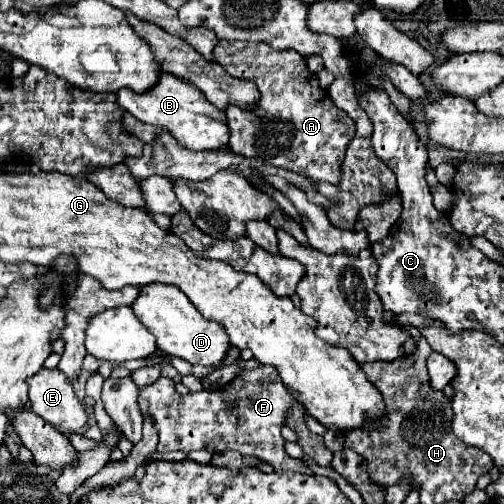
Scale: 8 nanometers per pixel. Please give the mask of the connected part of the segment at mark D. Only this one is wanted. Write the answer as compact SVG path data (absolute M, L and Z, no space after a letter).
M147 284L139 288L139 296L131 304L135 316L139 322L157 338L157 348L163 354L171 354L177 358L183 358L191 364L203 364L203 366L217 366L221 364L229 340L221 326L215 326L209 320L203 320L191 300L179 292L179 288L171 284Z

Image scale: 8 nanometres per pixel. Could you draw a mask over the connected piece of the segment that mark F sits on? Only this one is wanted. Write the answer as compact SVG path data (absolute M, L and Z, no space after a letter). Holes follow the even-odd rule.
M275 366L245 370L243 376L239 376L221 392L203 390L181 396L169 378L159 378L149 386L139 388L139 410L143 416L153 420L153 426L159 432L159 452L209 450L215 454L239 450L245 456L255 456L259 462L271 464L275 471L291 470L309 476L313 470L303 460L295 460L285 452L285 440L281 436L281 428L287 424L293 404L297 404L297 398L283 384ZM231 398L239 398L241 402L235 412L227 414L225 404Z

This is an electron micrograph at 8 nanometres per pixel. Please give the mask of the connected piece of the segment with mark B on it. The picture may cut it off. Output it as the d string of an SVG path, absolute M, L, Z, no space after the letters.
M161 72L157 84L145 90L143 94L137 94L129 88L121 88L117 92L117 104L129 114L133 114L137 120L171 132L183 148L217 150L219 146L229 142L229 128L223 112L217 110L213 104L209 104L205 96L199 90L195 90L187 80L177 78L173 74Z

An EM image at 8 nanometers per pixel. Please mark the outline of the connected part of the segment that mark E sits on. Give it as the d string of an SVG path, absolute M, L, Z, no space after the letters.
M41 368L27 380L27 386L31 410L45 422L67 432L77 432L87 424L85 406L61 370Z

